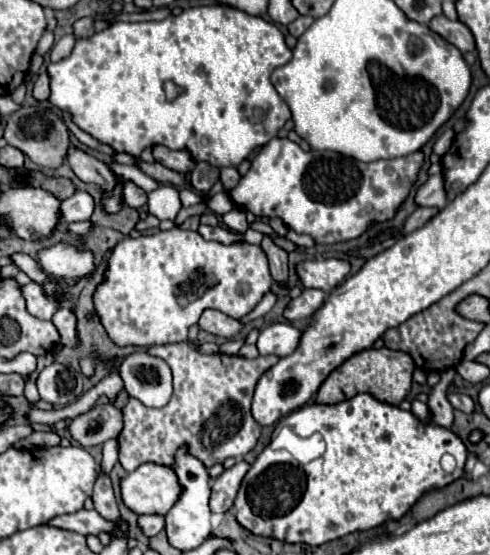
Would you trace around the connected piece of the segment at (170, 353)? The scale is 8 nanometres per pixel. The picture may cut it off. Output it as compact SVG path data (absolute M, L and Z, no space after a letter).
M185 341L149 347L147 353L161 357L171 367L177 385L171 401L161 409L143 407L133 399L123 409L125 427L119 435L119 463L127 473L149 461L173 465L175 451L183 445L205 467L223 463L229 457L243 457L255 447L261 429L251 415L251 399L259 377L279 361L277 355L259 355L257 359L223 353L203 355Z

